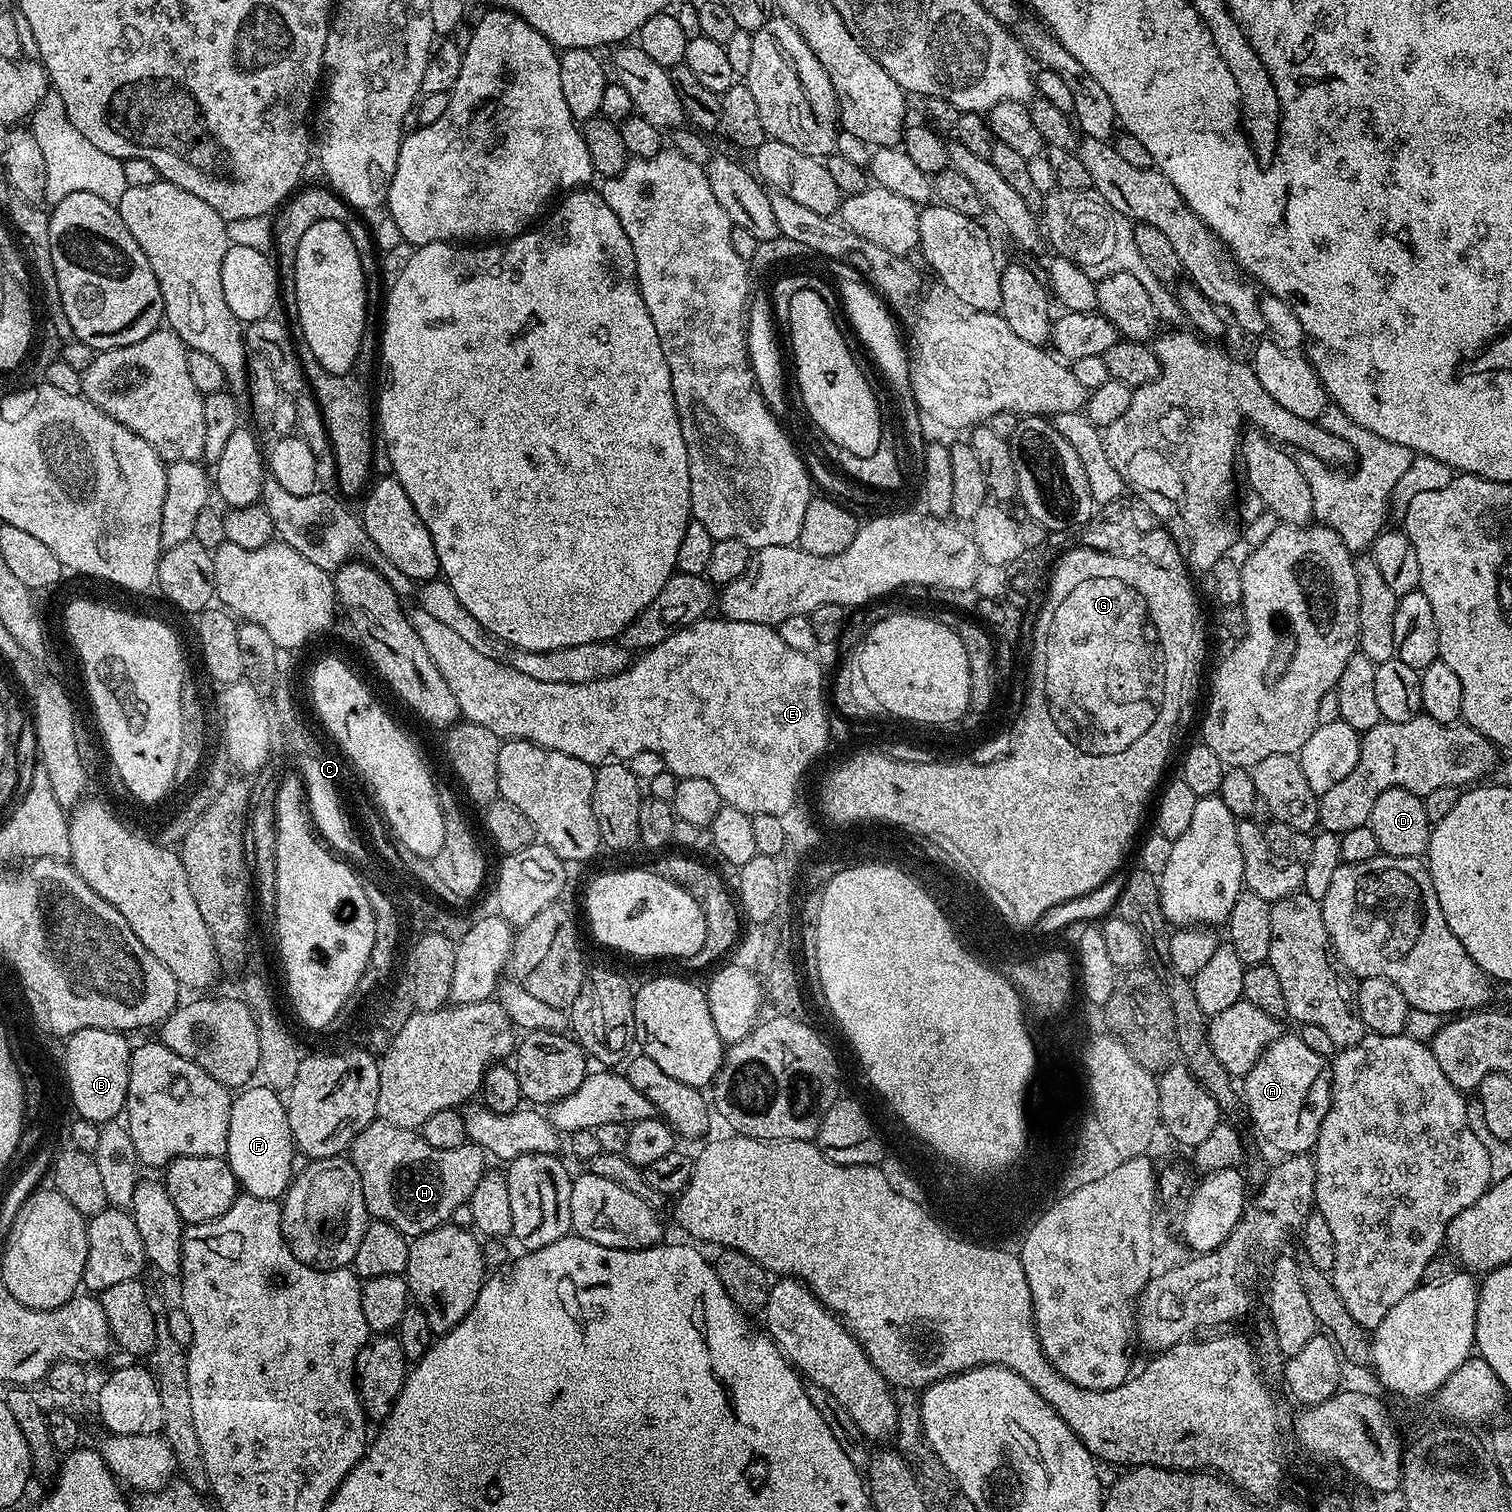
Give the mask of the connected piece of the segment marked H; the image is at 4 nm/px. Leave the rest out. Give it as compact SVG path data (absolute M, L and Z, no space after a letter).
M379 1118L373 1120L362 1134L354 1138L350 1149L350 1163L358 1170L362 1182L362 1194L366 1210L372 1220L381 1220L398 1229L409 1238L421 1236L434 1230L440 1224L449 1223L458 1206L467 1204L469 1198L482 1182L486 1171L486 1153L483 1148L471 1142L458 1146L458 1150L434 1150L430 1142L420 1137L419 1131L394 1126Z

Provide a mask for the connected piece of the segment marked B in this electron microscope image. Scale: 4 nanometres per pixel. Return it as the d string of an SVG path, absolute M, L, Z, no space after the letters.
M78 1030L75 1040L68 1049L68 1076L72 1080L72 1099L79 1105L79 1119L88 1120L91 1124L105 1125L115 1121L123 1113L126 1094L130 1086L130 1058L133 1045L128 1044L129 1037L123 1032L114 1030Z

